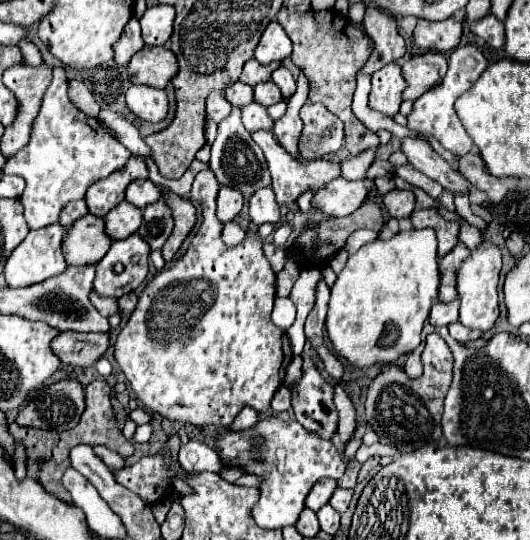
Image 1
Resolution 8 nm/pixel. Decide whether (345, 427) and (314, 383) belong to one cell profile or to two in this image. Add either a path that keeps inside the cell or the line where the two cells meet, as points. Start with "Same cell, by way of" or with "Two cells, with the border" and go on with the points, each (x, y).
Two cells, with the border (333, 384), (333, 402), (336, 406), (336, 411), (338, 412), (337, 431)

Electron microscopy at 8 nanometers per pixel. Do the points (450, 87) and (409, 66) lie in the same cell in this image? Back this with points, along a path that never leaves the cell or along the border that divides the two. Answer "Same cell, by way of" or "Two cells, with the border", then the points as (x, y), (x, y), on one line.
Two cells, with the border (414, 102), (426, 91), (442, 82), (447, 73), (447, 60)

